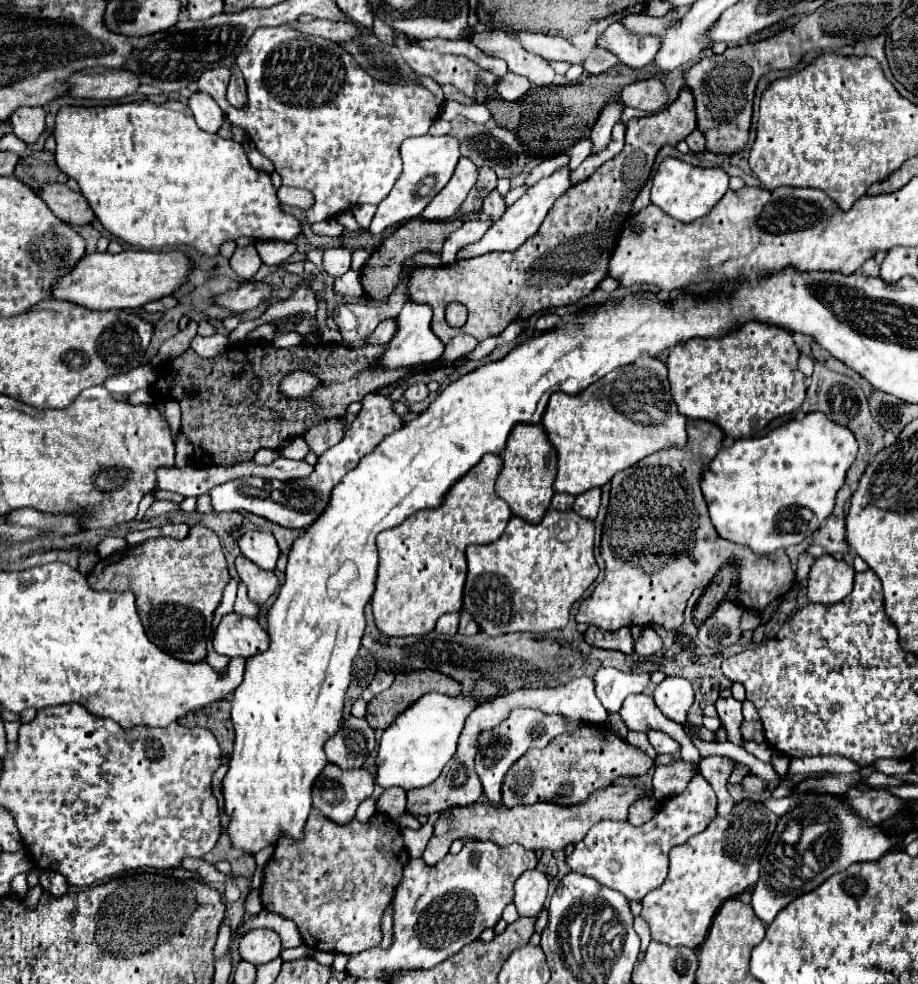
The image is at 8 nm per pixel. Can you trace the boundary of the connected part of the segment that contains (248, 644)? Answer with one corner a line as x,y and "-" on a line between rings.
231,612
223,616
213,638
213,646
217,654
249,658
269,648
269,634
255,618
245,618

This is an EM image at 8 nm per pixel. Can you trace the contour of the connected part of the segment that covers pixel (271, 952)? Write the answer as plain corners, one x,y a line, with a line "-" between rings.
267,928
249,930
239,940
239,954
253,966
267,964
281,954
281,938
277,932

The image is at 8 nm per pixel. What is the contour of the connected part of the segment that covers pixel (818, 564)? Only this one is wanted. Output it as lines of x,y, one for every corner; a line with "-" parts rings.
831,554
817,558
809,572
807,596
815,604
837,604
853,590
855,570

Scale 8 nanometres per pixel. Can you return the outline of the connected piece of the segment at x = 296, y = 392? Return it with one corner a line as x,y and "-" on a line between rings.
293,372
293,374
287,374
285,380
281,382
281,390
285,396
291,396
291,398
301,398
301,396
307,396
311,390
315,390
319,386
319,380
317,376
309,374
309,372

